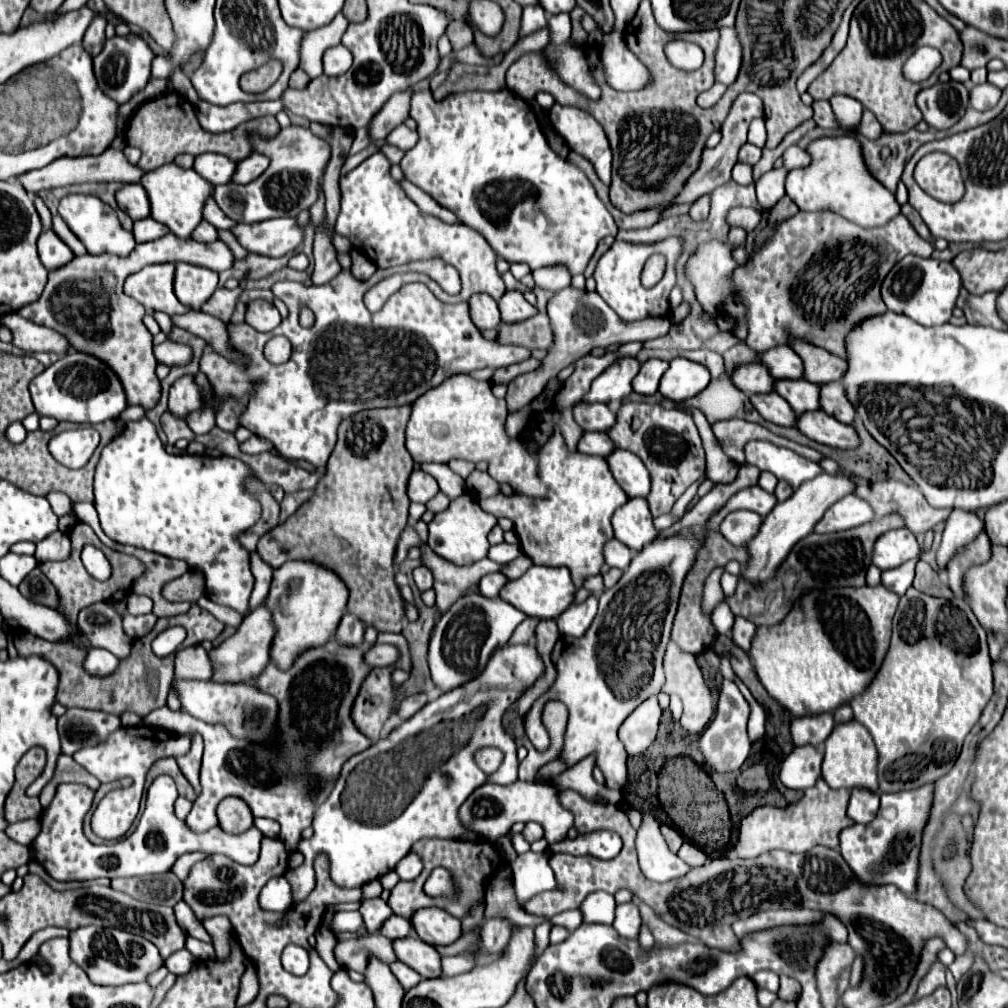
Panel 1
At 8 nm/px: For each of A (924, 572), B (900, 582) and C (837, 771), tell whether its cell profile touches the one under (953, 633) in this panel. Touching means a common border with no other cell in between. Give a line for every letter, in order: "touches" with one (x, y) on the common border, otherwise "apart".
A: touches (931, 595)
B: touches (906, 591)
C: touches (875, 748)

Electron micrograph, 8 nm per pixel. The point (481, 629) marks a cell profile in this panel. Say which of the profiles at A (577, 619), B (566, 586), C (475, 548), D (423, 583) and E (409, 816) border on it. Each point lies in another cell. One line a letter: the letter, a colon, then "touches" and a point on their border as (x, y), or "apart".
A: apart
B: touches (513, 606)
C: apart
D: apart
E: touches (479, 674)

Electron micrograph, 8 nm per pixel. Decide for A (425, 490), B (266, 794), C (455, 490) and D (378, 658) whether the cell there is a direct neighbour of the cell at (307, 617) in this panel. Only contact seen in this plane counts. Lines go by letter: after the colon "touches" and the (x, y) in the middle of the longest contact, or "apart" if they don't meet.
A: apart
B: touches (297, 656)
C: apart
D: apart

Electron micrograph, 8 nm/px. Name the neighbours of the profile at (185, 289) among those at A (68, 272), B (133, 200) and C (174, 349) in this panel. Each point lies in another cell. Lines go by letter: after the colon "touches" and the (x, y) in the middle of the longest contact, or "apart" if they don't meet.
A: touches (198, 265)
B: apart
C: apart

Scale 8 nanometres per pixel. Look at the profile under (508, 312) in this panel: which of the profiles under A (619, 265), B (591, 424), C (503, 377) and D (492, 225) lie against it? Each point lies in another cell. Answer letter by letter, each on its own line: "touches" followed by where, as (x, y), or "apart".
A: apart
B: apart
C: apart
D: apart

